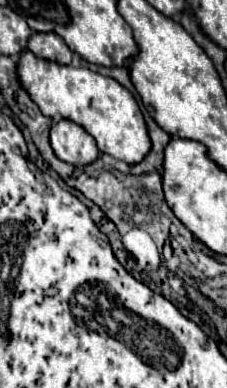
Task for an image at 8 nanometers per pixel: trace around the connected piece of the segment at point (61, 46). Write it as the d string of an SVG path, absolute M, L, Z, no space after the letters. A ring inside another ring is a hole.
M34 33L28 41L28 51L32 51L38 59L56 61L60 65L70 65L70 49L62 37L54 33Z

